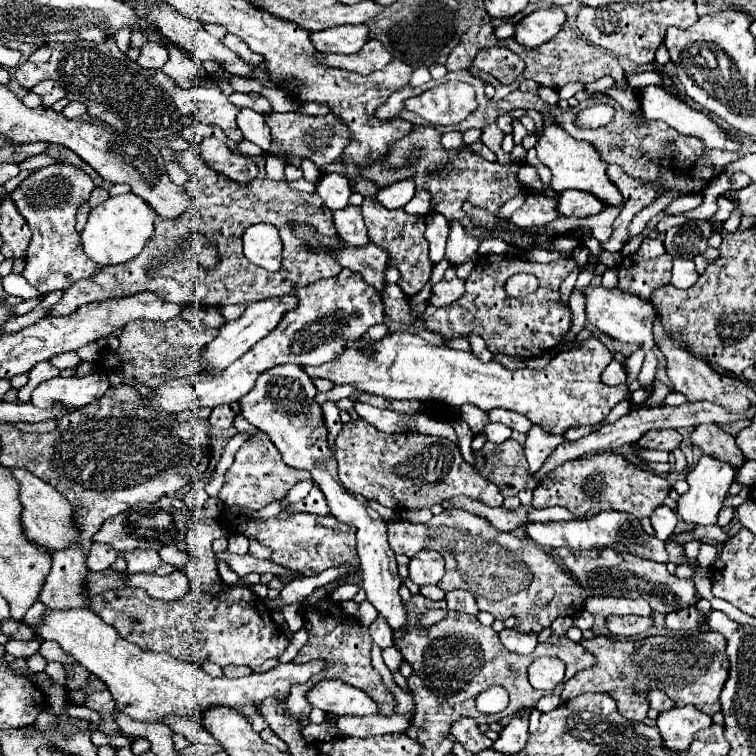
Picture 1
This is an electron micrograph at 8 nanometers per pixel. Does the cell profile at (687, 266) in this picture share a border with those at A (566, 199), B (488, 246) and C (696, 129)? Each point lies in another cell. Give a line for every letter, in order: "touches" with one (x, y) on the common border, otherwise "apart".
A: apart
B: apart
C: apart

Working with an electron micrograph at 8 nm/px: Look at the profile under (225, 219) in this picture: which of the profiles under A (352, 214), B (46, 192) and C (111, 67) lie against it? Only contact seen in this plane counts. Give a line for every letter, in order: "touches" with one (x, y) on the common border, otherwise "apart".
A: touches (334, 225)
B: touches (83, 278)
C: touches (190, 125)

